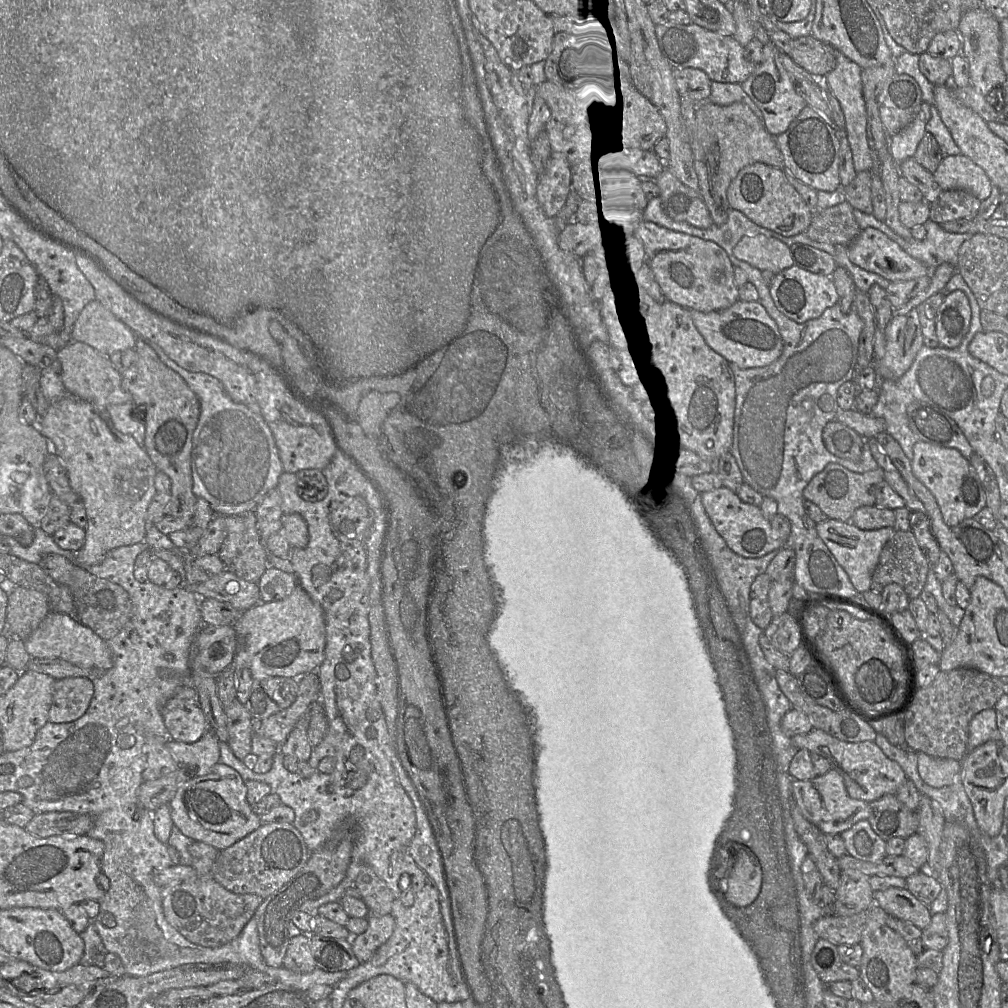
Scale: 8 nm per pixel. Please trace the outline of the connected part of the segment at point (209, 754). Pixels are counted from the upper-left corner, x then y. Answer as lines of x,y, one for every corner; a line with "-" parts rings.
210,728
194,743
169,739
167,746
181,768
187,768
193,775
204,776
220,762
219,743
216,733

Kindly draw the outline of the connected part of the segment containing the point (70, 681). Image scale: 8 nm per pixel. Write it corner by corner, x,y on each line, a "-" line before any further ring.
73,676
56,680
48,721
68,723
77,720
87,711
93,694
94,684
87,677

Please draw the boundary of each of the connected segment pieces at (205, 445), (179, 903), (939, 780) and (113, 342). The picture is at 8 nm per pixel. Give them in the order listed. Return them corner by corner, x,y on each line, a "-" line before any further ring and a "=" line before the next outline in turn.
149,343
160,360
177,372
196,394
201,412
192,438
193,493
208,501
215,514
243,515
254,511
264,496
277,487
283,472
274,436
263,417
235,402
216,378
190,372
169,360
161,348
=
199,875
161,888
163,912
169,924
190,942
205,947
219,947
236,938
263,901
256,894
237,894
227,890
212,875
=
917,752
917,769
921,779
929,786
942,788
959,779
961,761
937,758
=
98,300
80,312
71,332
72,341
85,343
102,354
134,348
138,336

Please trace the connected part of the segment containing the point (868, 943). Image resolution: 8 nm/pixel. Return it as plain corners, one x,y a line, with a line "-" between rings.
878,905
868,909
868,918
863,927
861,946
863,955
859,965
859,977
868,986
874,1000
894,1002
902,998
916,980
917,955
904,938
886,924
888,914

